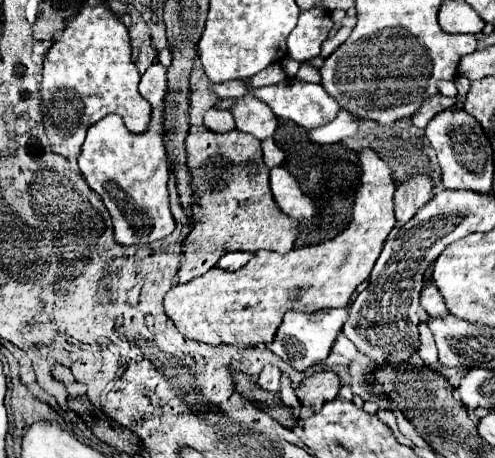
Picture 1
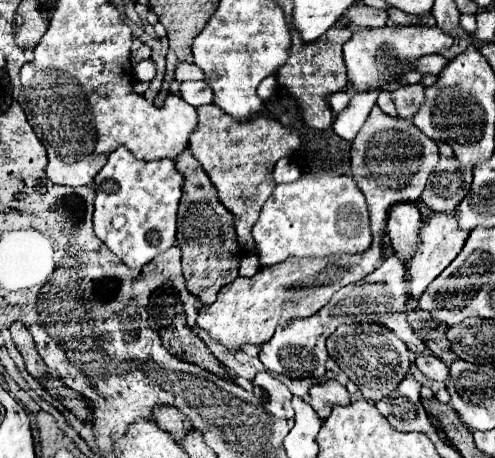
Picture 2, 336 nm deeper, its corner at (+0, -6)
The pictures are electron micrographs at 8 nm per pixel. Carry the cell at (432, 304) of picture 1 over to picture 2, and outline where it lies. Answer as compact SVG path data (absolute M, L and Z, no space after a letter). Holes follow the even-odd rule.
M434 214L430 220L424 222L424 226L420 228L420 246L416 248L414 256L408 262L408 278L410 278L410 294L414 298L420 296L420 292L424 292L424 288L428 288L428 284L460 254L466 238L470 232L462 230L458 226L458 216L456 214Z

